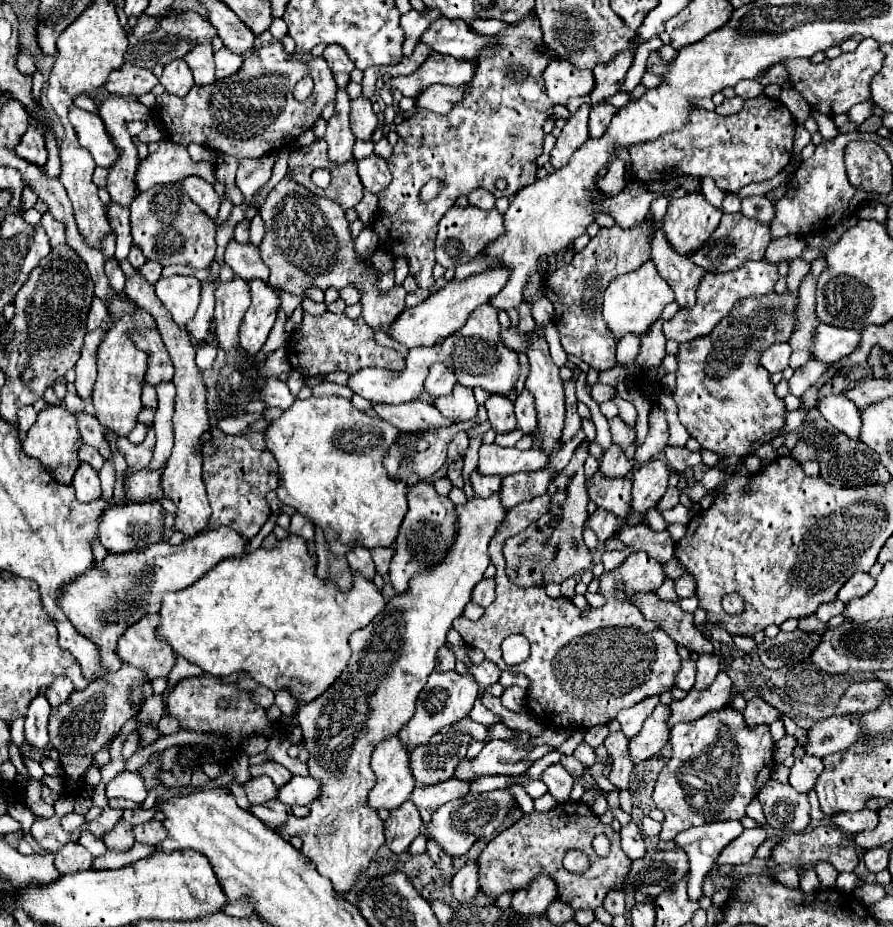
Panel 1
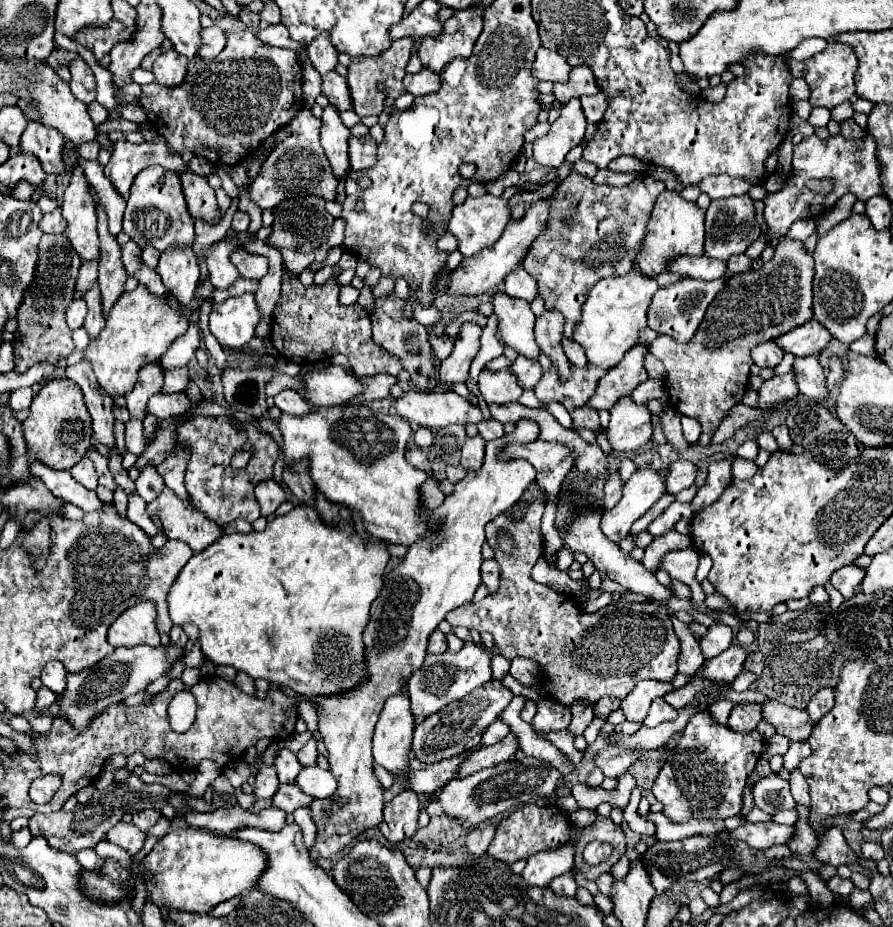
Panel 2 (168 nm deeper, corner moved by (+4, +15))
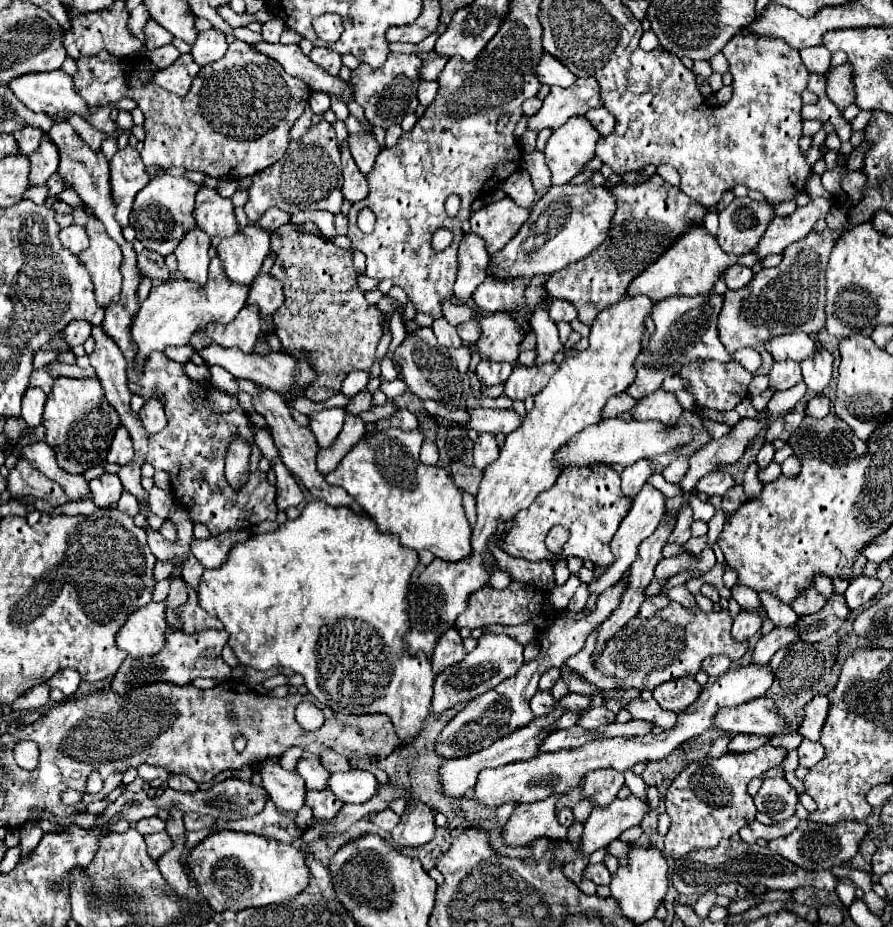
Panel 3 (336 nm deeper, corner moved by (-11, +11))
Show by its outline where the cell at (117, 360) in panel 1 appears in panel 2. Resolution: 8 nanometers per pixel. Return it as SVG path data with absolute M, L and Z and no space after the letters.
M206 280L204 286L196 290L196 300L192 300L192 306L182 306L180 312L174 312L168 306L168 294L164 294L164 300L160 300L160 296L152 296L144 286L124 292L106 316L106 326L102 332L84 350L84 358L92 362L100 388L110 396L126 396L136 384L136 372L144 364L160 360L170 344L186 332L190 314L200 306L202 298L212 298L212 290L210 280Z

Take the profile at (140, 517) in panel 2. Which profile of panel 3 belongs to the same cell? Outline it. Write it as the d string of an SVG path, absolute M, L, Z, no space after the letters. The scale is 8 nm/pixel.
M192 555L184 562L182 576L184 580L195 590L198 590L199 581L203 575L204 567Z

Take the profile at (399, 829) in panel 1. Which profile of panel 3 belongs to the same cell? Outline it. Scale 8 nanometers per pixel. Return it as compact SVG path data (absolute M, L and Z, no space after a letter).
M411 802L399 826L391 832L391 838L397 846L421 846L431 842L435 838L433 810L427 804Z

